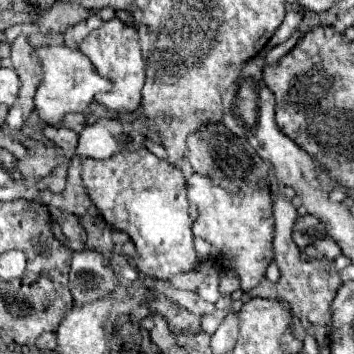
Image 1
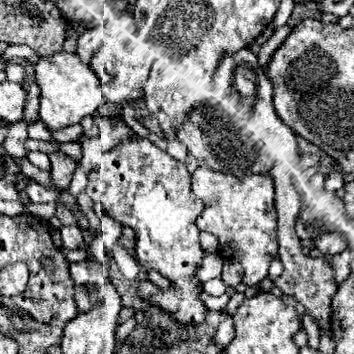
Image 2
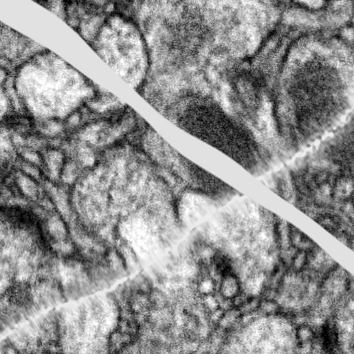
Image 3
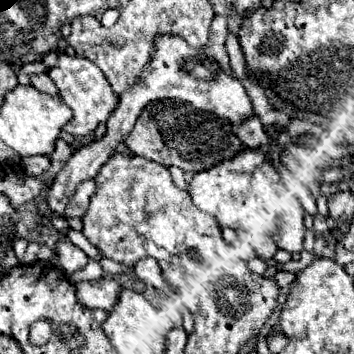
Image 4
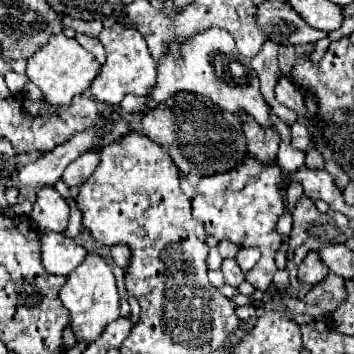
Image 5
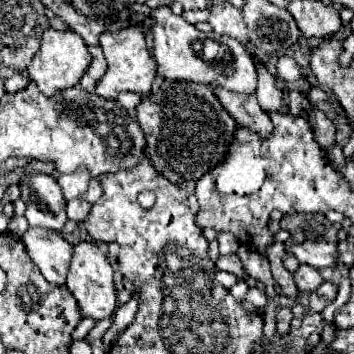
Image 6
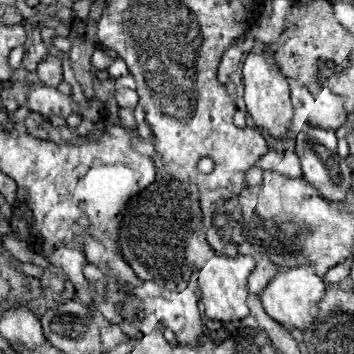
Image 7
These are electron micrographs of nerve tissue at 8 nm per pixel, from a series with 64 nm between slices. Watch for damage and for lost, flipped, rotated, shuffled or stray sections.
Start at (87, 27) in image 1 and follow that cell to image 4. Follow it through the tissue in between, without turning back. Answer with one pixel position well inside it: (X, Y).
(42, 82)

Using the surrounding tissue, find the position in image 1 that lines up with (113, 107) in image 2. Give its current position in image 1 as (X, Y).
(110, 113)

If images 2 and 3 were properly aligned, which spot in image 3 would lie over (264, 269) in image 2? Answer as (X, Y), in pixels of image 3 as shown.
(259, 282)

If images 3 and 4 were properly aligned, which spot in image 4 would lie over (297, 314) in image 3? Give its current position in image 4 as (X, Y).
(340, 254)

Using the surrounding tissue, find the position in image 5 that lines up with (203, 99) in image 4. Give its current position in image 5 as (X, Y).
(233, 109)

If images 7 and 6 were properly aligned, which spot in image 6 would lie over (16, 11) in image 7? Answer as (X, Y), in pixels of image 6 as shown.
(345, 339)

